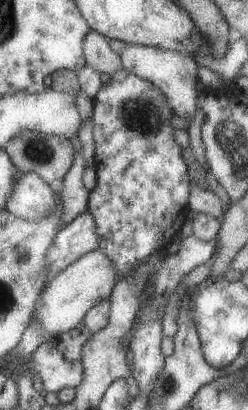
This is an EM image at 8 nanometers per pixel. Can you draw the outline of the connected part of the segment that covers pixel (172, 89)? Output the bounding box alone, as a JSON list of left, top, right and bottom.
[119,43,198,131]

